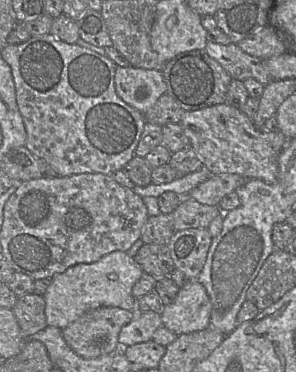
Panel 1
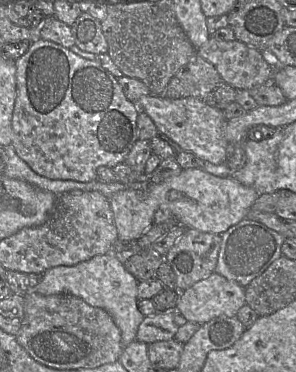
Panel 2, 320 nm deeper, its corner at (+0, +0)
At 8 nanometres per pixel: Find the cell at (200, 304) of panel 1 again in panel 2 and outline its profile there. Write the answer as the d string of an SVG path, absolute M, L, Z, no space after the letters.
M213 272L180 292L177 312L186 321L204 324L219 316L235 317L245 304L245 287Z

